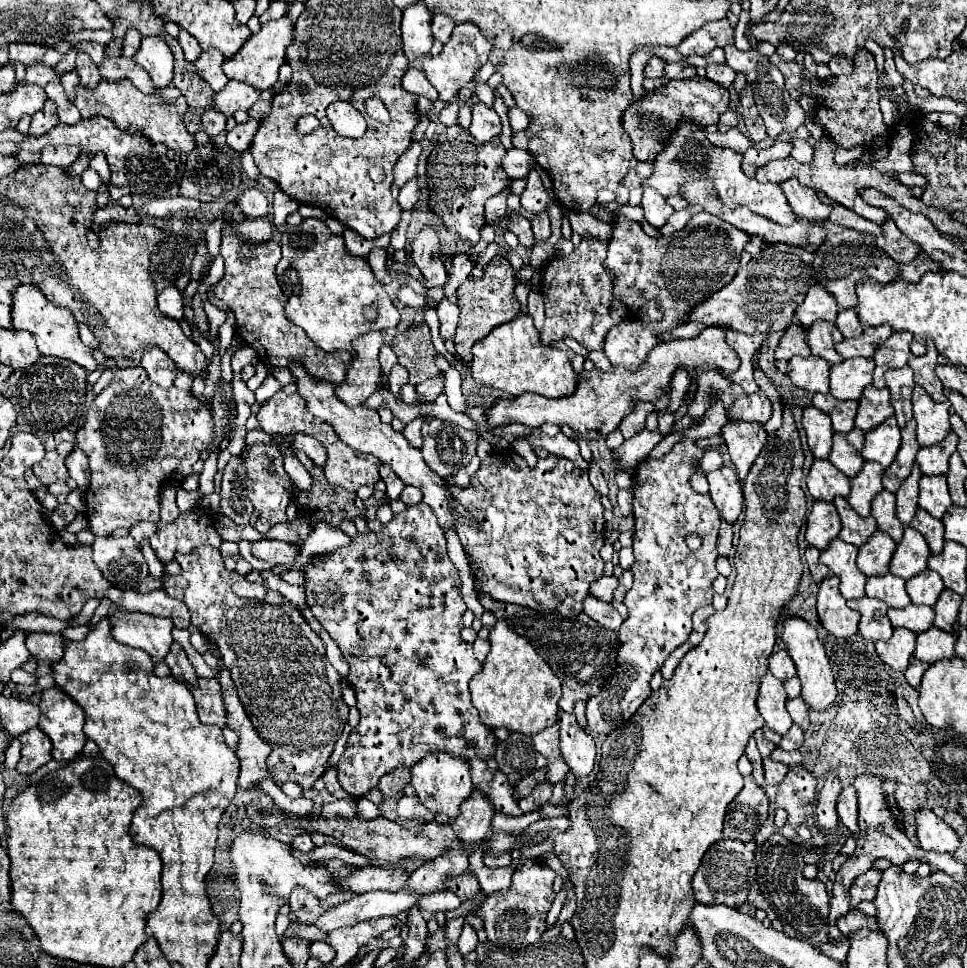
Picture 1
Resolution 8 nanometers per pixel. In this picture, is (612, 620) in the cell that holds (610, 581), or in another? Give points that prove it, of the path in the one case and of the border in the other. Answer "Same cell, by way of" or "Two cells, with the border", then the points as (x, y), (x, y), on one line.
Two cells, with the border (589, 595), (594, 596), (594, 598), (597, 598), (598, 600), (603, 600), (604, 602), (612, 603)

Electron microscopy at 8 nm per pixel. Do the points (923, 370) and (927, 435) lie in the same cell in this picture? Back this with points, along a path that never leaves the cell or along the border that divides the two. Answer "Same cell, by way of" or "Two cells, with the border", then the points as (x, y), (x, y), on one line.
Two cells, with the border (915, 385), (922, 386), (932, 400), (939, 403), (947, 401)

